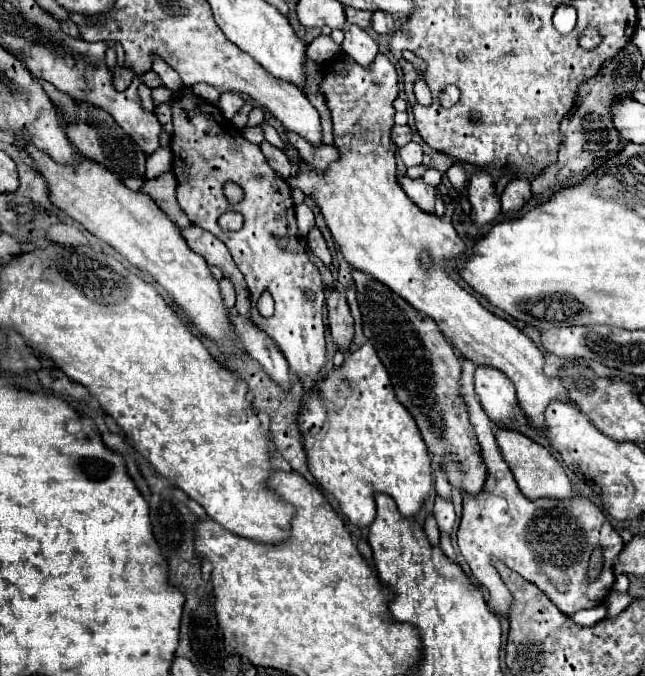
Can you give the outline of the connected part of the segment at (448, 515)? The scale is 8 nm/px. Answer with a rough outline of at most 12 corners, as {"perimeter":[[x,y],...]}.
{"perimeter":[[437,496],[433,514],[439,530],[451,534],[453,502]]}

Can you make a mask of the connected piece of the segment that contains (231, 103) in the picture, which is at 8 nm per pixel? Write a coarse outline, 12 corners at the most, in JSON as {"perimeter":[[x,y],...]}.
{"perimeter":[[233,92],[219,96],[218,107],[232,119],[243,106],[243,98]]}

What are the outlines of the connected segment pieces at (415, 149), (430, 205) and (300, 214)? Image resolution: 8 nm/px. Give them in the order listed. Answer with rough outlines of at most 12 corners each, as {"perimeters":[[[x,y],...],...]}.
{"perimeters":[[[417,142],[399,148],[405,166],[419,166],[423,150]],[[399,176],[407,196],[425,212],[435,210],[435,188],[421,178]],[[307,204],[297,206],[297,224],[303,238],[315,226]]]}

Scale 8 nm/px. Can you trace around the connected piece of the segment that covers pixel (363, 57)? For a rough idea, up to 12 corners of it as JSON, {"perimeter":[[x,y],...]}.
{"perimeter":[[349,24],[341,48],[361,66],[377,56],[375,40]]}

